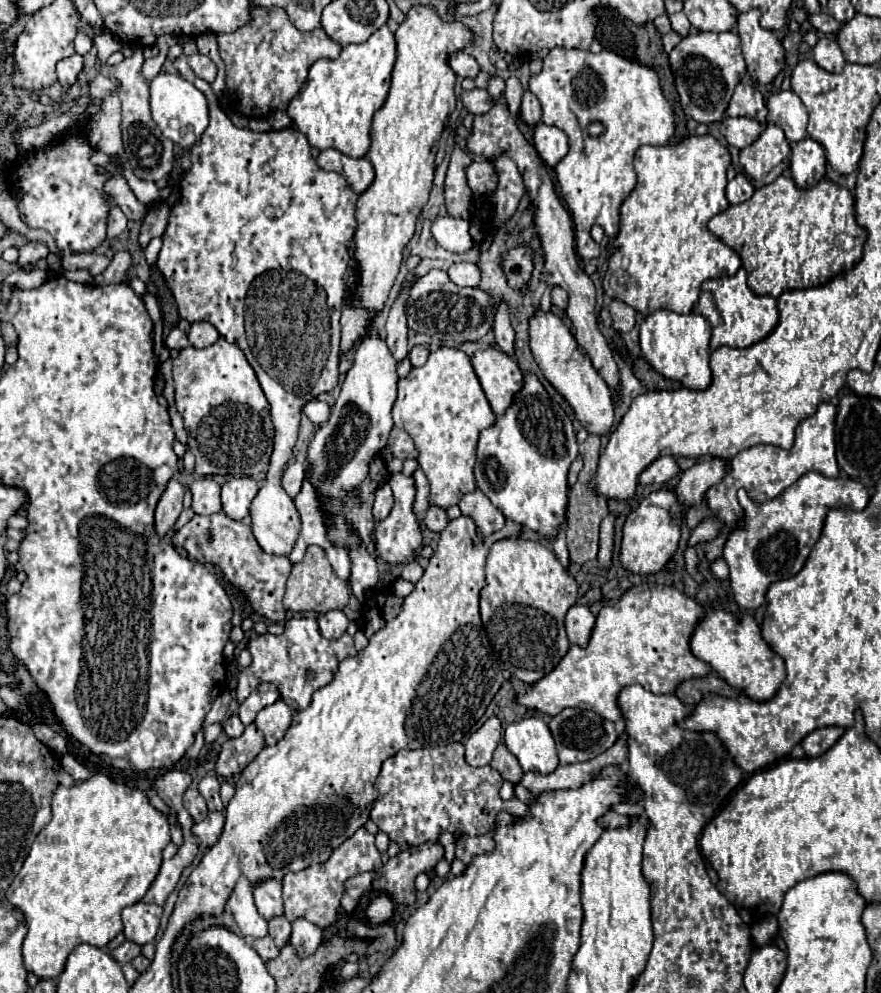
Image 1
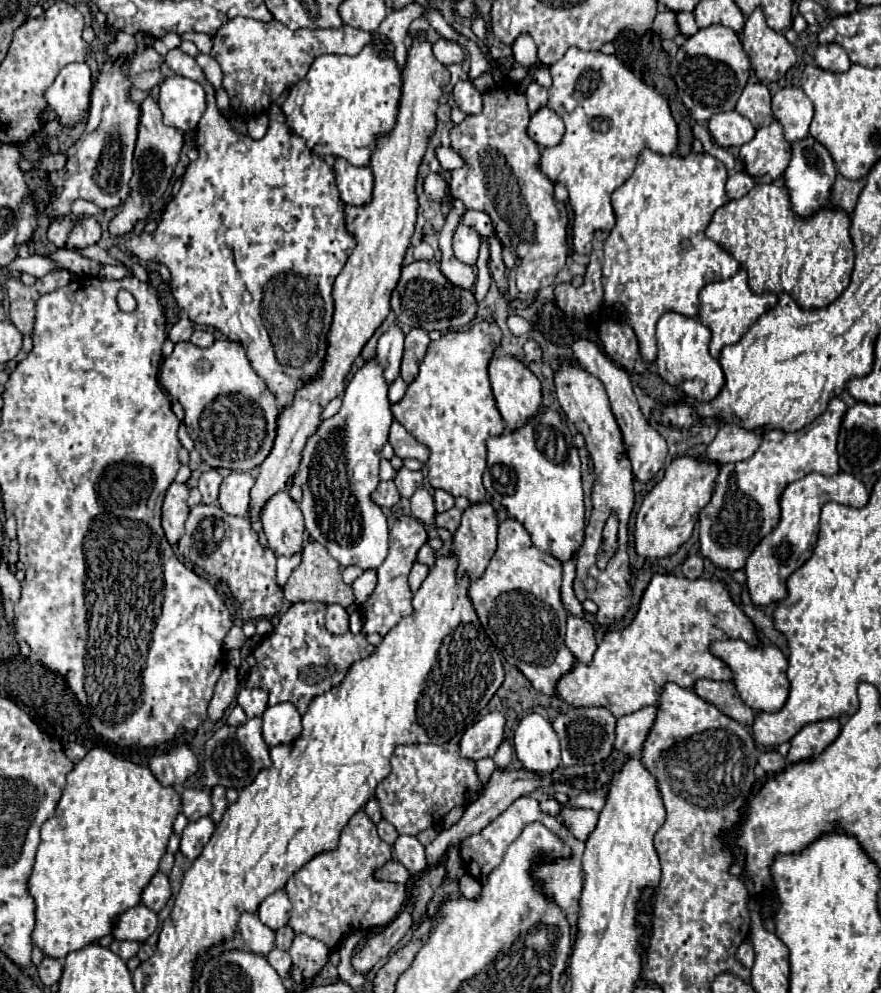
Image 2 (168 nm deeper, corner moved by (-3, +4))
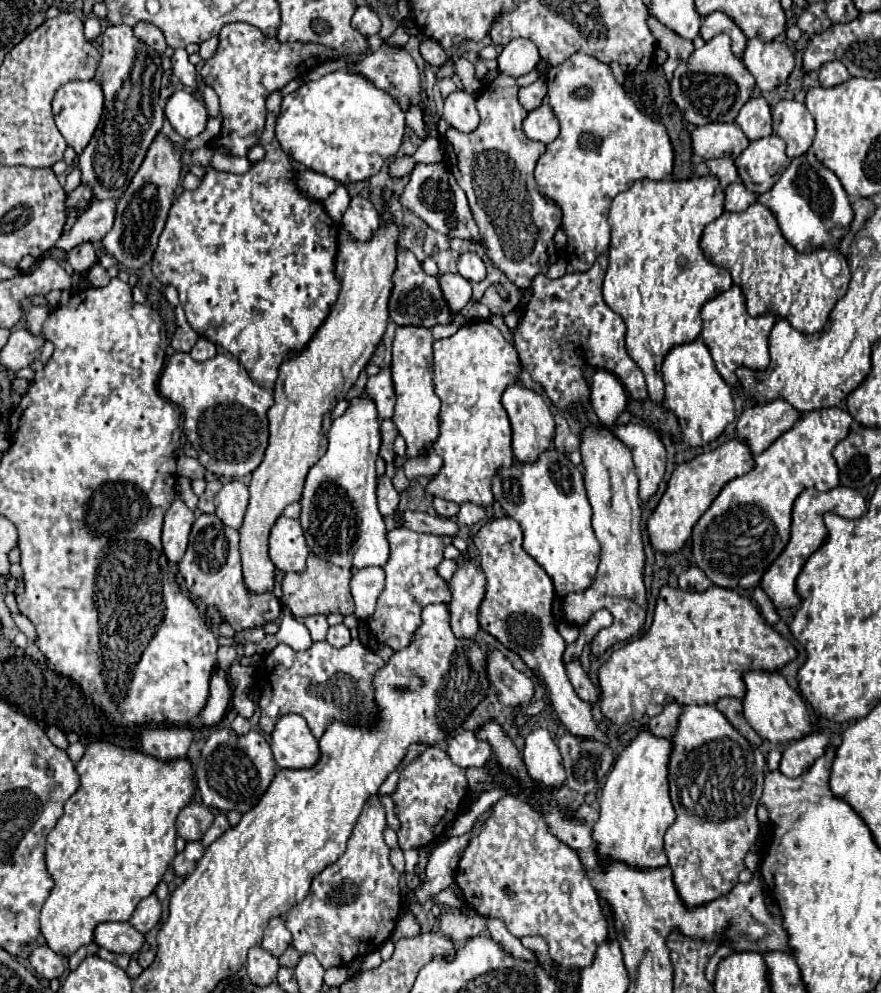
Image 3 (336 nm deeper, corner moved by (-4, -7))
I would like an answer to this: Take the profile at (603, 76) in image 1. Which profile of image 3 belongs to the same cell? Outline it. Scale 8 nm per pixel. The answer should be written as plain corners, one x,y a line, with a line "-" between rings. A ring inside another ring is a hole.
576,52
566,62
550,68
548,100
560,122
560,136
546,146
546,152
536,164
538,188
546,198
554,200
562,208
562,228
568,234
568,262
578,272
586,272
592,268
596,256
610,244
608,208
614,196
628,190
636,180
668,178
672,174
674,150
666,128
638,110
624,86
612,76
610,66
582,52

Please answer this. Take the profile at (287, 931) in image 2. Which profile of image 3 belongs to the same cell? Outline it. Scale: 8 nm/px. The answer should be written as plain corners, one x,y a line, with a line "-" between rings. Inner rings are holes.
288,946
286,952
282,952
282,956
280,956
280,966
290,966
290,968
294,968
294,966
298,964
298,960
300,960
300,952
298,952
296,948

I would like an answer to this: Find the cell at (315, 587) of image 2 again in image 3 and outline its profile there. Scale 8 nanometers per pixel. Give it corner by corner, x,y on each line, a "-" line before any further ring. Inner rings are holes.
310,554
304,572
284,576
282,592
286,596
288,608
292,610
292,614
296,618
306,618
306,616
314,616
314,614
328,616
330,612
338,612
342,616
348,616
348,614
354,612
354,600
352,600
350,586
348,586
350,578
352,578
350,570
338,568
324,558
318,558
316,554

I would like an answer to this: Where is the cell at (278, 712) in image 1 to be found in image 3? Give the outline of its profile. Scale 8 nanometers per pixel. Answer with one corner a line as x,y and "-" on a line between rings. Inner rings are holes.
286,714
278,720
270,734
270,748
280,768
310,768
320,756
318,740
298,714

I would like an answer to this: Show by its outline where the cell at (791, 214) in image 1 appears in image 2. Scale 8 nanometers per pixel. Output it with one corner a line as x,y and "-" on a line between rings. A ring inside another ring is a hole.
755,185
745,197
725,203
713,213
713,219
707,227
707,237
721,245
727,253
731,253
737,263
749,275
749,287
753,293
789,293
801,309
821,309
833,303
849,285
849,277
853,271
853,243
849,237
849,217
843,211
821,209
809,219
799,219
791,211
789,195
785,187

